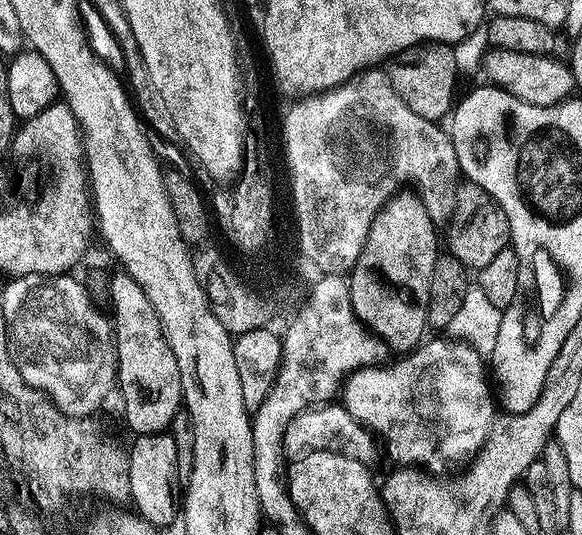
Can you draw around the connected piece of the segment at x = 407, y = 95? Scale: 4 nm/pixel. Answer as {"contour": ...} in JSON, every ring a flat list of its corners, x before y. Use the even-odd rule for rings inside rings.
{"contour":[[430,42,417,45,394,57,387,71,392,85,400,96,407,102,411,110,419,116,439,122,448,117,454,105,454,97,449,97,457,84,457,56,452,45]]}

